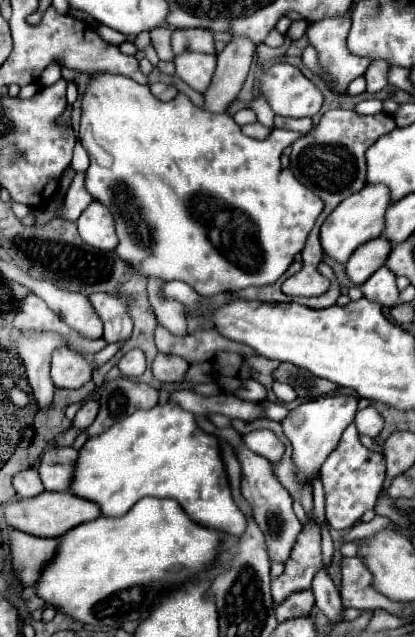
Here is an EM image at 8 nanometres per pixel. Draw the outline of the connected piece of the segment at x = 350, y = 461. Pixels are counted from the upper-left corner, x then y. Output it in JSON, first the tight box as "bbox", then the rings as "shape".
{"bbox":[321,424,385,530],"shape":[[[351,424],[343,432],[339,446],[329,454],[329,458],[321,466],[321,482],[325,490],[325,518],[329,526],[335,530],[351,528],[367,510],[375,508],[375,500],[385,482],[385,460],[381,454],[367,450],[359,442],[356,426]]]}

